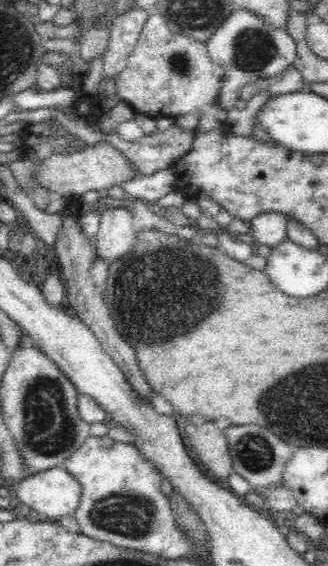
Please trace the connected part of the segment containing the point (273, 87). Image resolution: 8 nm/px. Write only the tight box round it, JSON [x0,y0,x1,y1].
[240,66,307,103]

